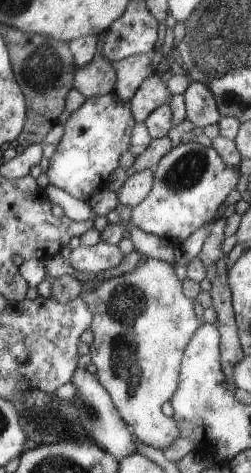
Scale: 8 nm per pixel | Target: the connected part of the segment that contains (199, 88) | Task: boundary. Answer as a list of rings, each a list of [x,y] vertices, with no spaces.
[[[191,82],[184,92],[185,117],[196,127],[210,126],[221,119],[216,99],[210,89],[201,82]]]

